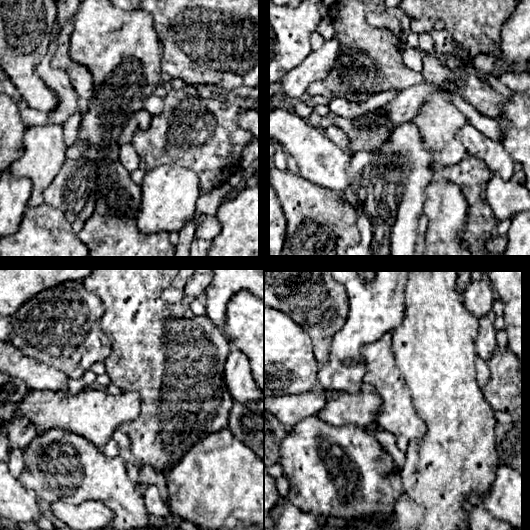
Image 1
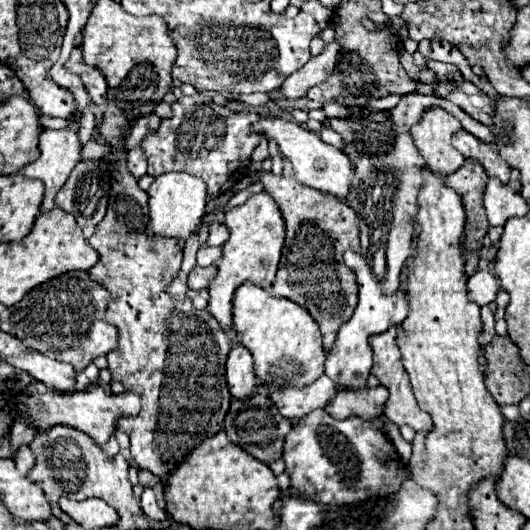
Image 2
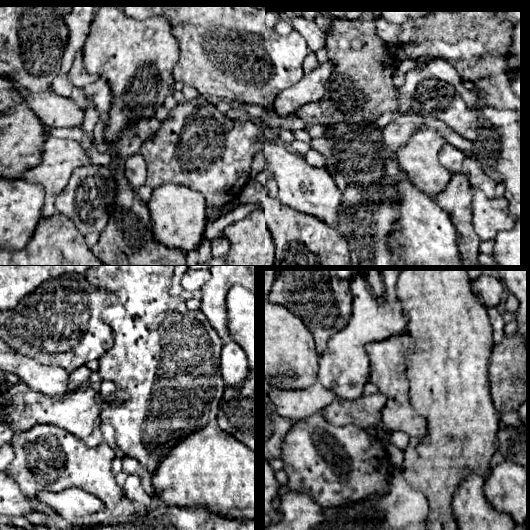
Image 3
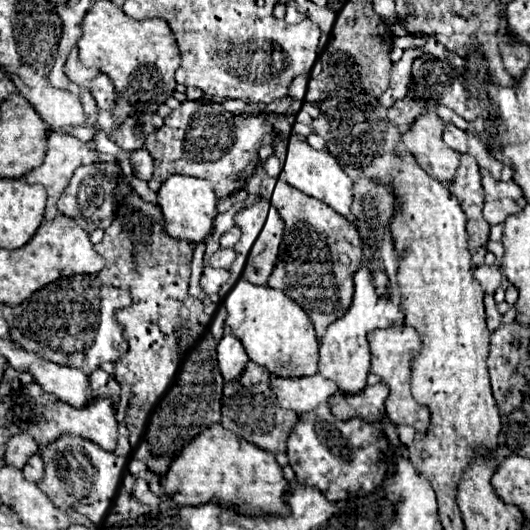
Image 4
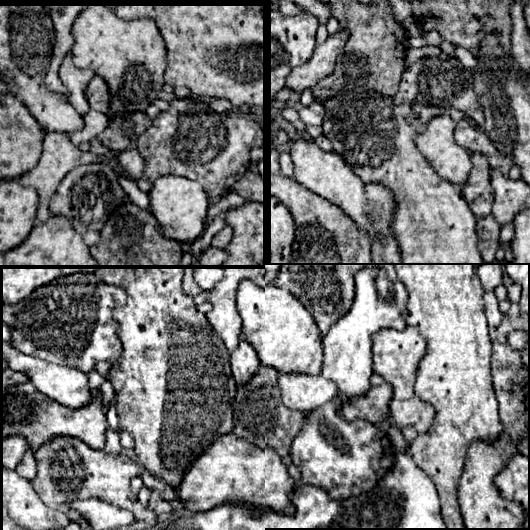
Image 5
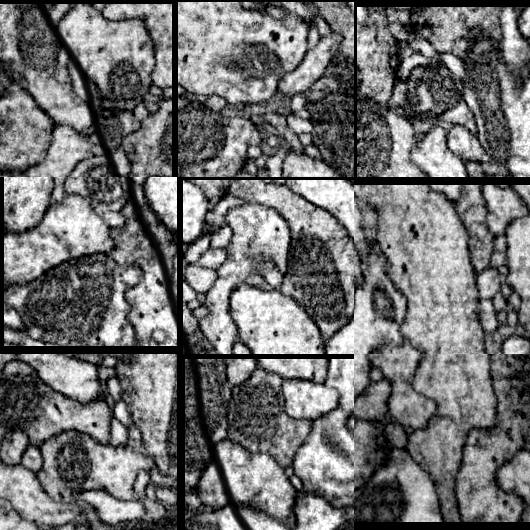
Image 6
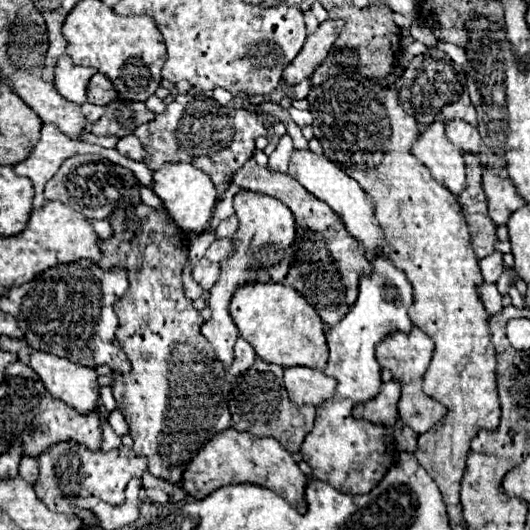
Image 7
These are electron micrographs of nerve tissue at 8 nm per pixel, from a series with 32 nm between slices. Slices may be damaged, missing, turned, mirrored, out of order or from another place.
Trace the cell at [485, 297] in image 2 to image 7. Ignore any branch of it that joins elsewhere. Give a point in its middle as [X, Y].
[492, 268]

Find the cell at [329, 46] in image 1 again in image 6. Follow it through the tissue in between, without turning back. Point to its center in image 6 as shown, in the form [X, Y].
[316, 61]

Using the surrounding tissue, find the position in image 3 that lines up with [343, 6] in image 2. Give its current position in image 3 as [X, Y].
[335, 30]

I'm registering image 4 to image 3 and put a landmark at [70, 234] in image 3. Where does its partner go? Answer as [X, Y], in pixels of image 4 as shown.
[71, 234]

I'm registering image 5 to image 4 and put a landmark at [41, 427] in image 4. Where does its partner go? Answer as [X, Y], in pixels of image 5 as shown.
[35, 426]

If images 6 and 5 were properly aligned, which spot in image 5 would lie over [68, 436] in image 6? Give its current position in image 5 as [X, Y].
[62, 443]

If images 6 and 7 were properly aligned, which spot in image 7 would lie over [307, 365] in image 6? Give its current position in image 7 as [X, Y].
[306, 355]

